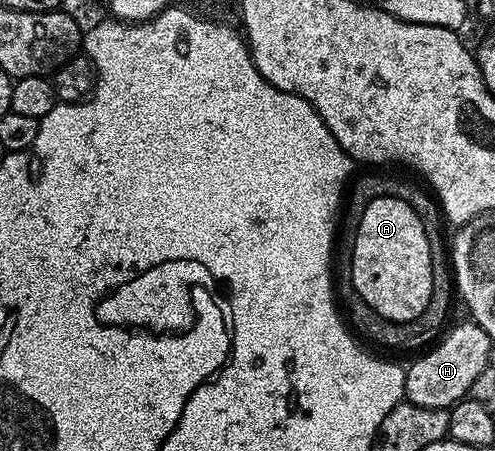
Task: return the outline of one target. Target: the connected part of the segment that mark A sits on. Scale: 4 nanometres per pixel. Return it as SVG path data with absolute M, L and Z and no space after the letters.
M391 194L373 196L365 206L361 219L357 222L357 231L353 234L353 259L349 262L349 274L353 277L356 297L365 301L368 309L379 312L392 322L414 322L429 307L433 291L433 257L423 220L415 208L404 198Z

